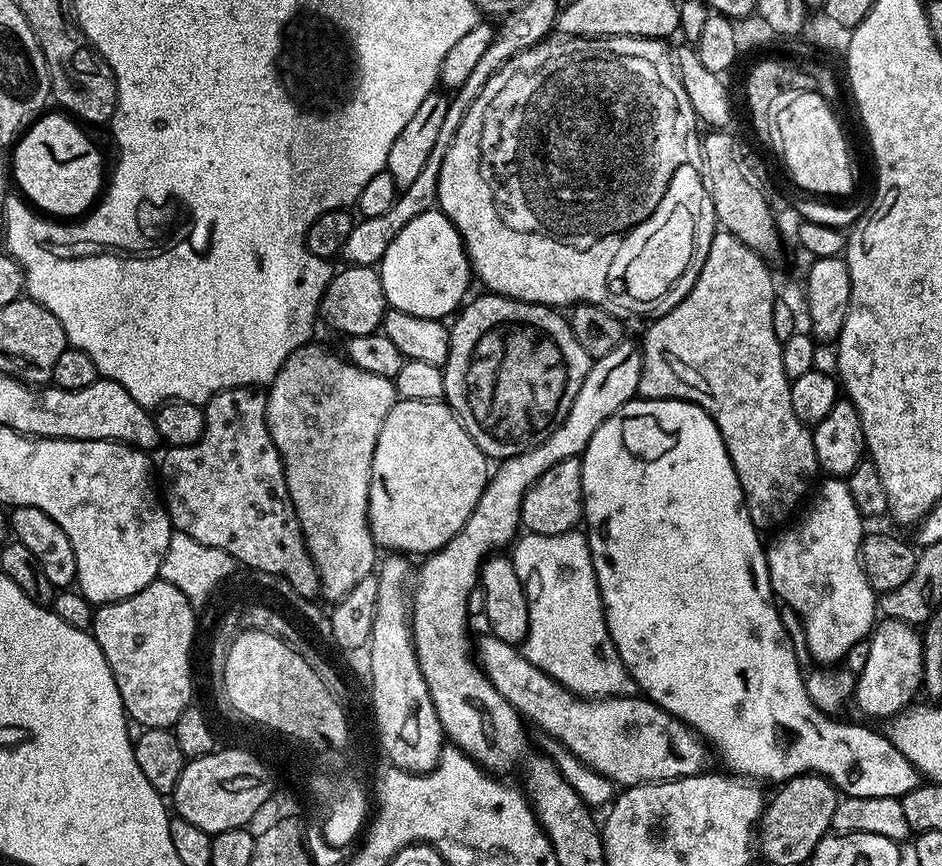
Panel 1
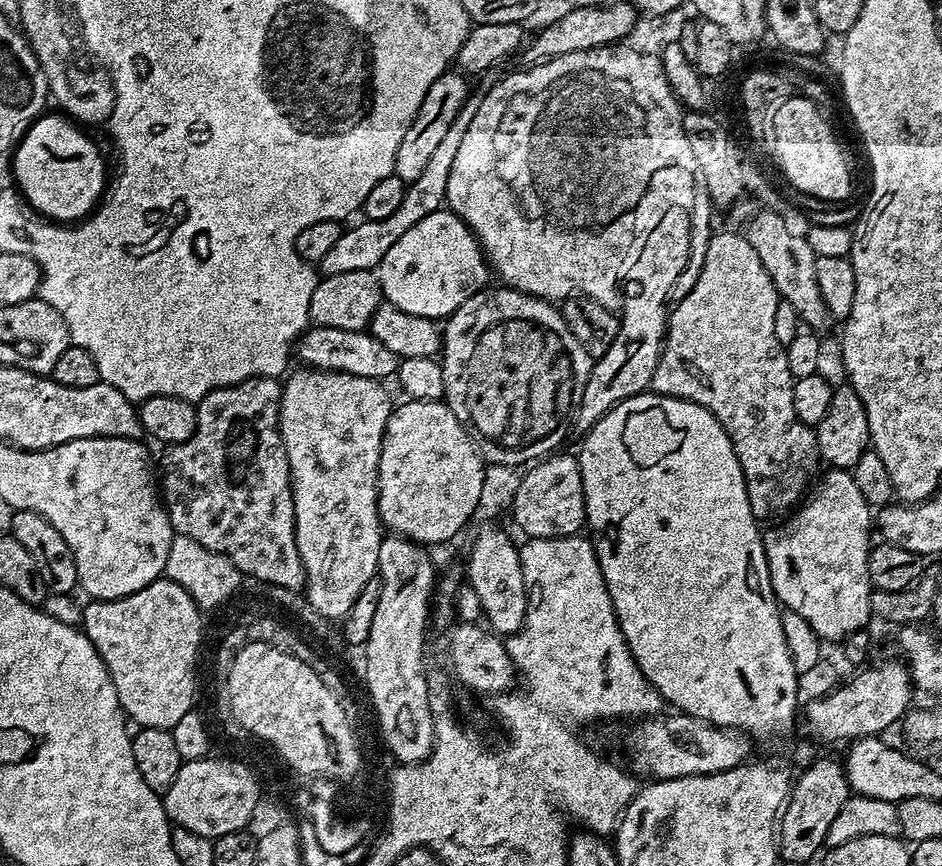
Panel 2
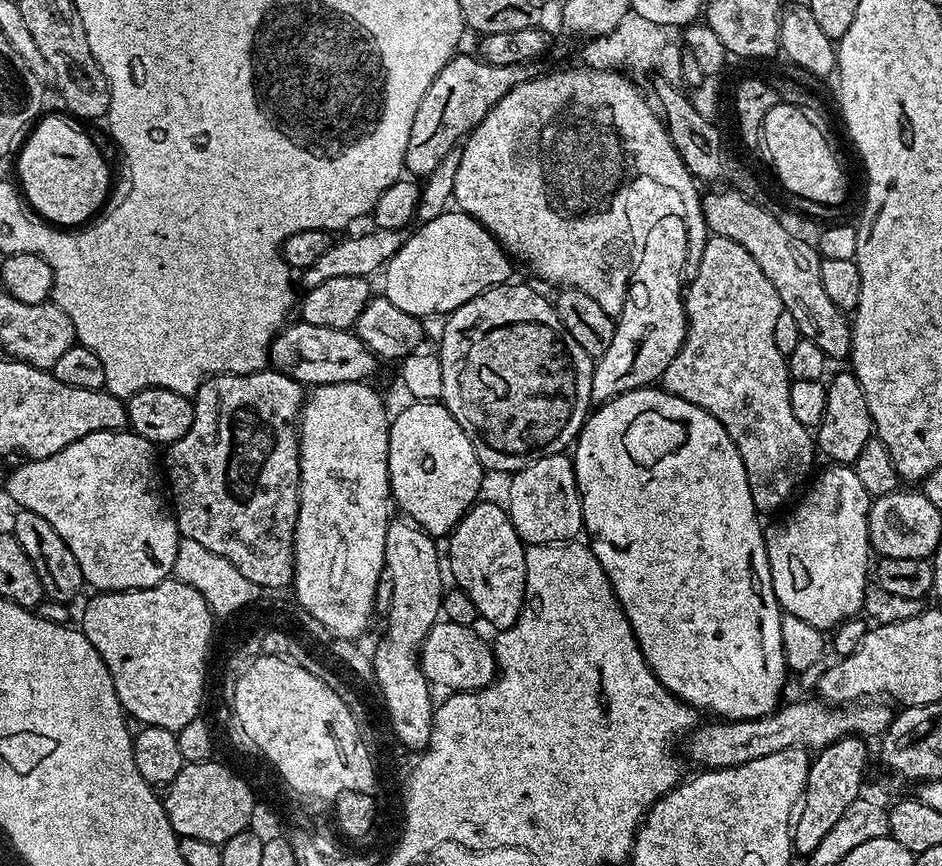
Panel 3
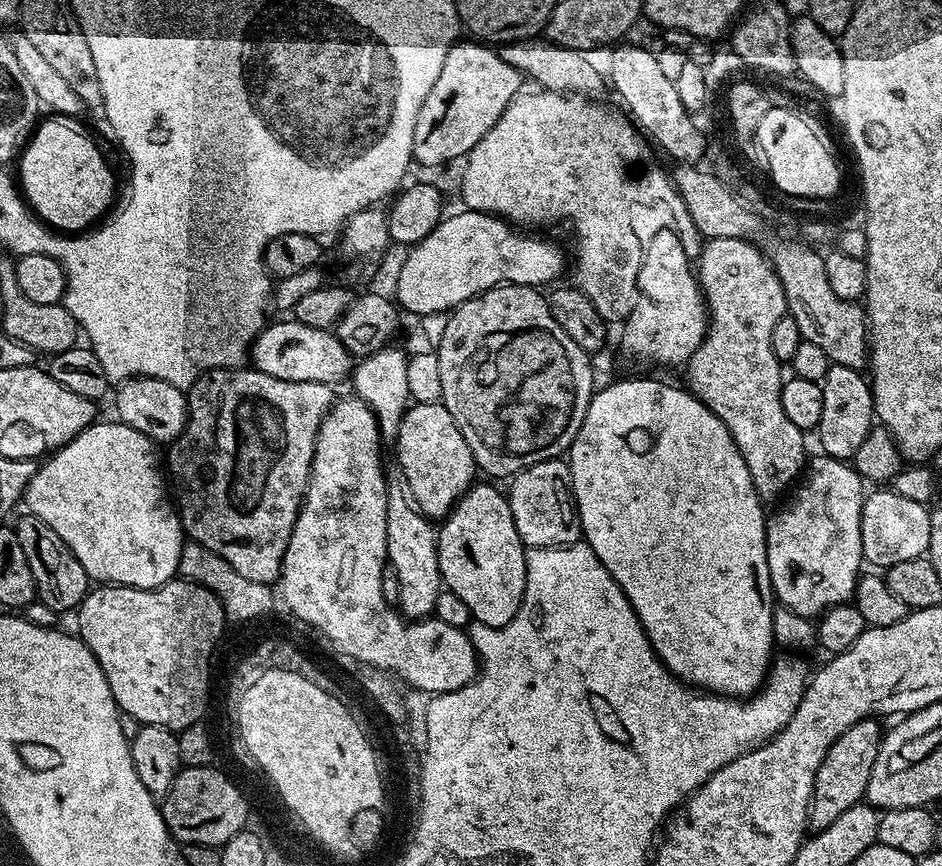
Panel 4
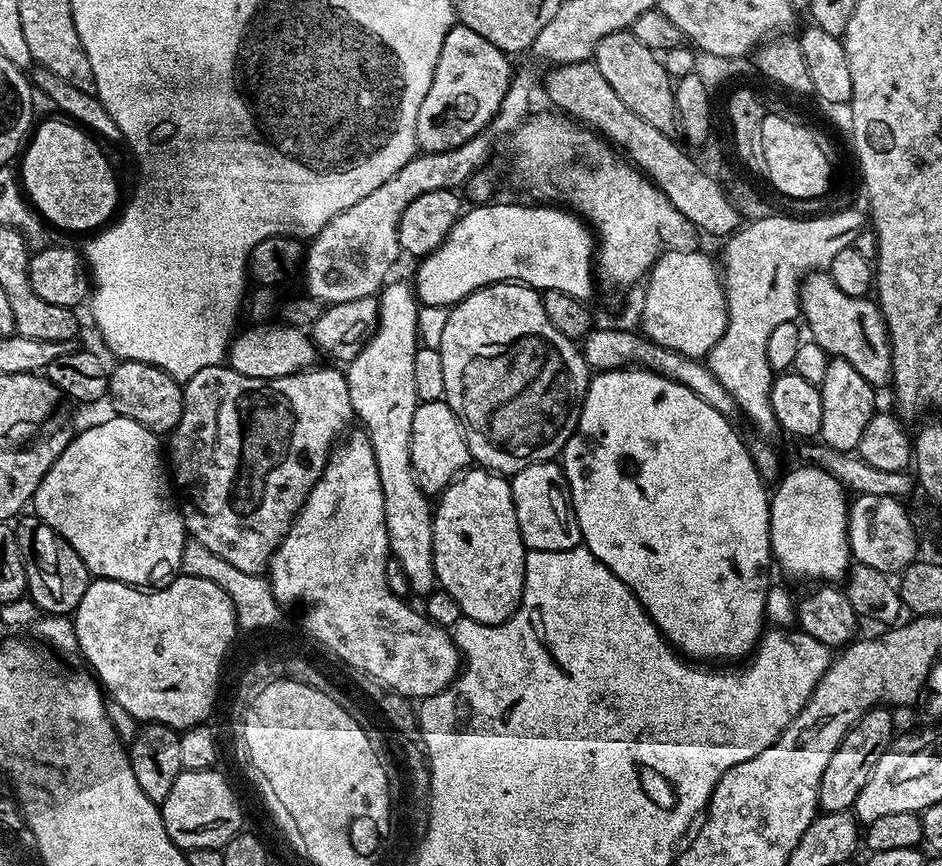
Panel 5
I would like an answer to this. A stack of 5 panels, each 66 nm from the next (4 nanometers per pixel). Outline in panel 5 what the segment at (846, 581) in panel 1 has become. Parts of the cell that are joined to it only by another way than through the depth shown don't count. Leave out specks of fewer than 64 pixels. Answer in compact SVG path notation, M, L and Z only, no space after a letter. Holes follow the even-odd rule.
M804 462L793 472L785 471L779 477L768 506L768 533L772 543L772 560L780 563L780 568L796 580L816 580L812 582L840 582L845 579L850 567L848 546L849 497L839 476L833 476L827 468L812 462Z

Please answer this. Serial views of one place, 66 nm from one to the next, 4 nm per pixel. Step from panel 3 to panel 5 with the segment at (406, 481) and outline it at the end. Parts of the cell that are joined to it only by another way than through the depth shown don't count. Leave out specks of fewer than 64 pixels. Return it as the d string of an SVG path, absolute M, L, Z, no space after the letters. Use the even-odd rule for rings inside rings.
M444 400L417 403L414 410L414 426L410 426L410 462L418 486L426 494L443 492L457 476L461 475L469 467L470 455L467 438L464 436L464 427L460 425L460 420L454 414L454 410L450 410L450 406Z

